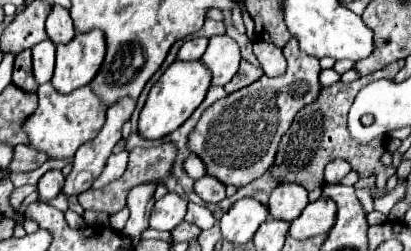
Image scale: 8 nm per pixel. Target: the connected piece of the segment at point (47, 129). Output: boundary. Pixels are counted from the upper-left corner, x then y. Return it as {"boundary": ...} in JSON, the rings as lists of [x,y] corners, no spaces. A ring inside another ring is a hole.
{"boundary":[[[47,82],[39,86],[37,94],[39,94],[39,106],[21,126],[23,132],[29,136],[29,148],[45,152],[49,158],[65,160],[73,158],[81,144],[89,142],[99,134],[105,122],[105,108],[103,104],[99,104],[97,96],[91,92],[89,86],[81,86],[71,94],[59,94]]]}

